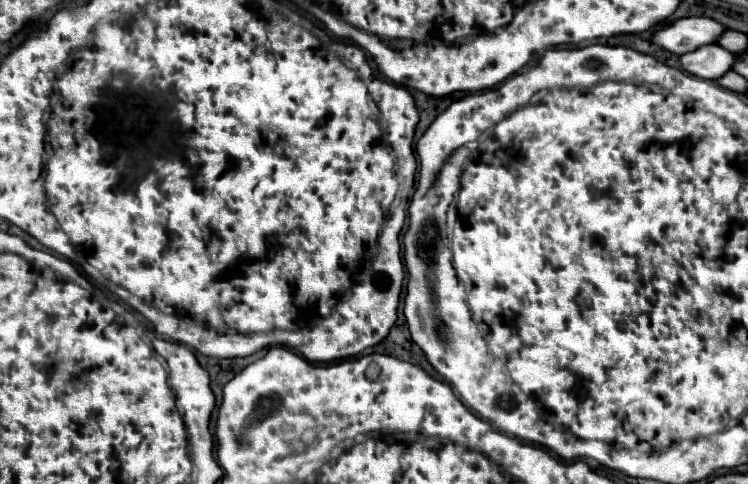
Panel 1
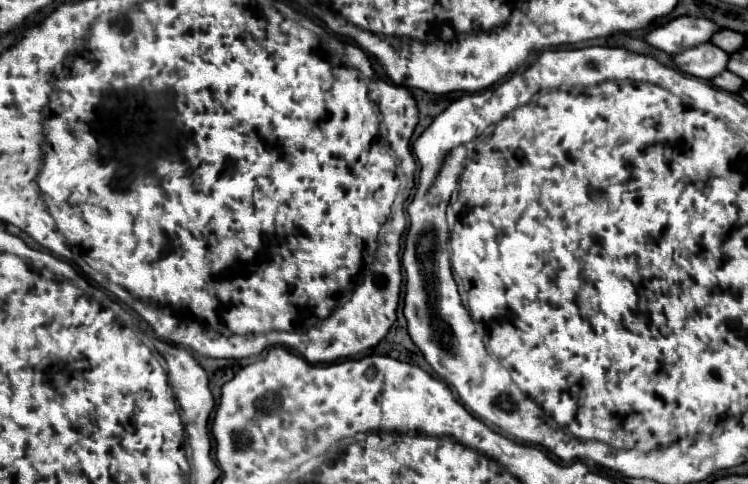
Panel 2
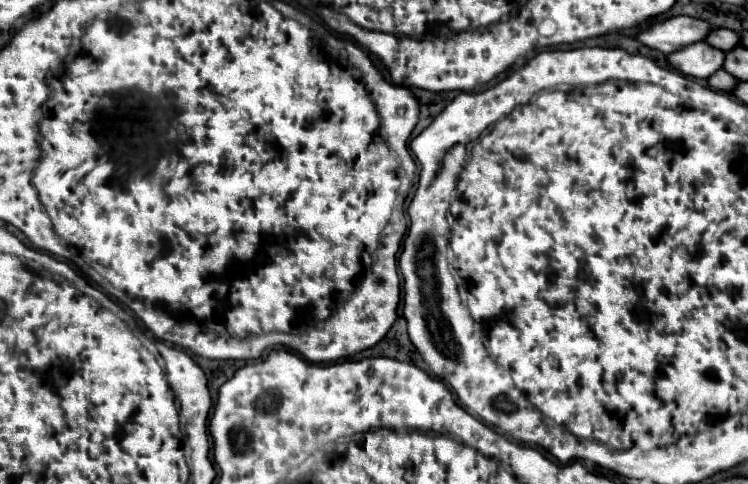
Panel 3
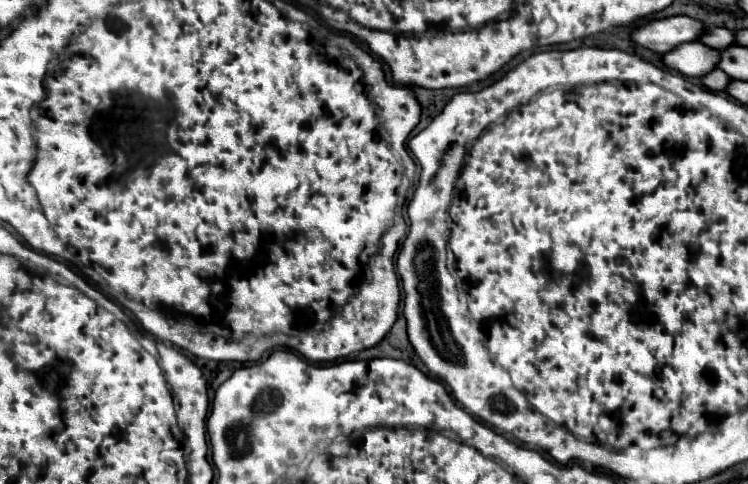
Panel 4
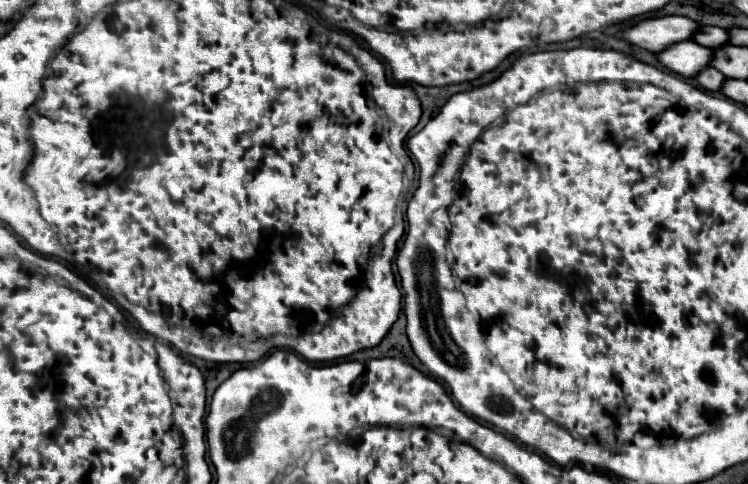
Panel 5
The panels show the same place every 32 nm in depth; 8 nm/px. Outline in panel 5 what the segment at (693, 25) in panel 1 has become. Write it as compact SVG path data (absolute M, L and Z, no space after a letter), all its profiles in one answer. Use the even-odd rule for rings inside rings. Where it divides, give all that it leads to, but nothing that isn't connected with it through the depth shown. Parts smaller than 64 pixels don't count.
M660 16L660 18L646 18L630 26L624 32L624 38L630 44L636 44L644 50L662 52L672 44L692 40L698 28L700 24L686 16Z

